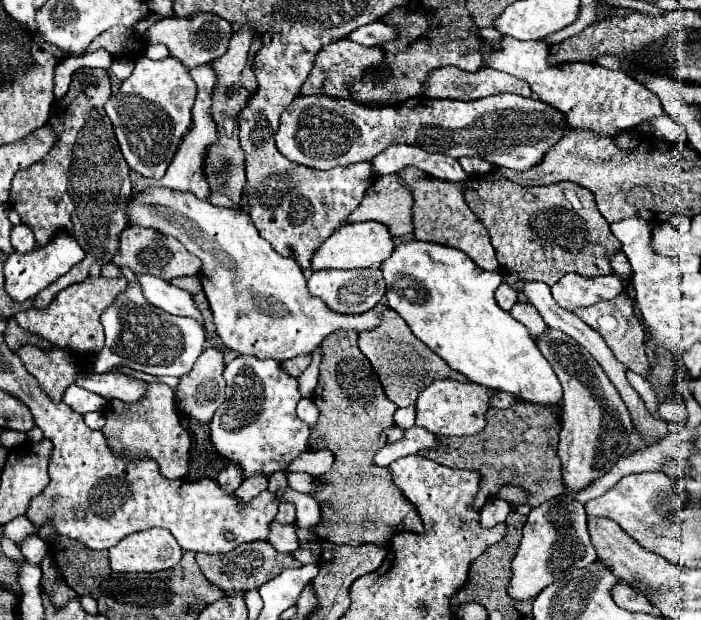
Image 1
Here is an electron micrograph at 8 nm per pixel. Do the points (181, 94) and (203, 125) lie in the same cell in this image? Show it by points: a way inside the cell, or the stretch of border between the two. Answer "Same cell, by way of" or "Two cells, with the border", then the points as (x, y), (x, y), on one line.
Two cells, with the border (168, 167), (172, 163), (181, 141), (190, 131), (193, 124), (193, 107), (195, 107), (198, 87), (192, 76), (190, 76), (189, 69)

